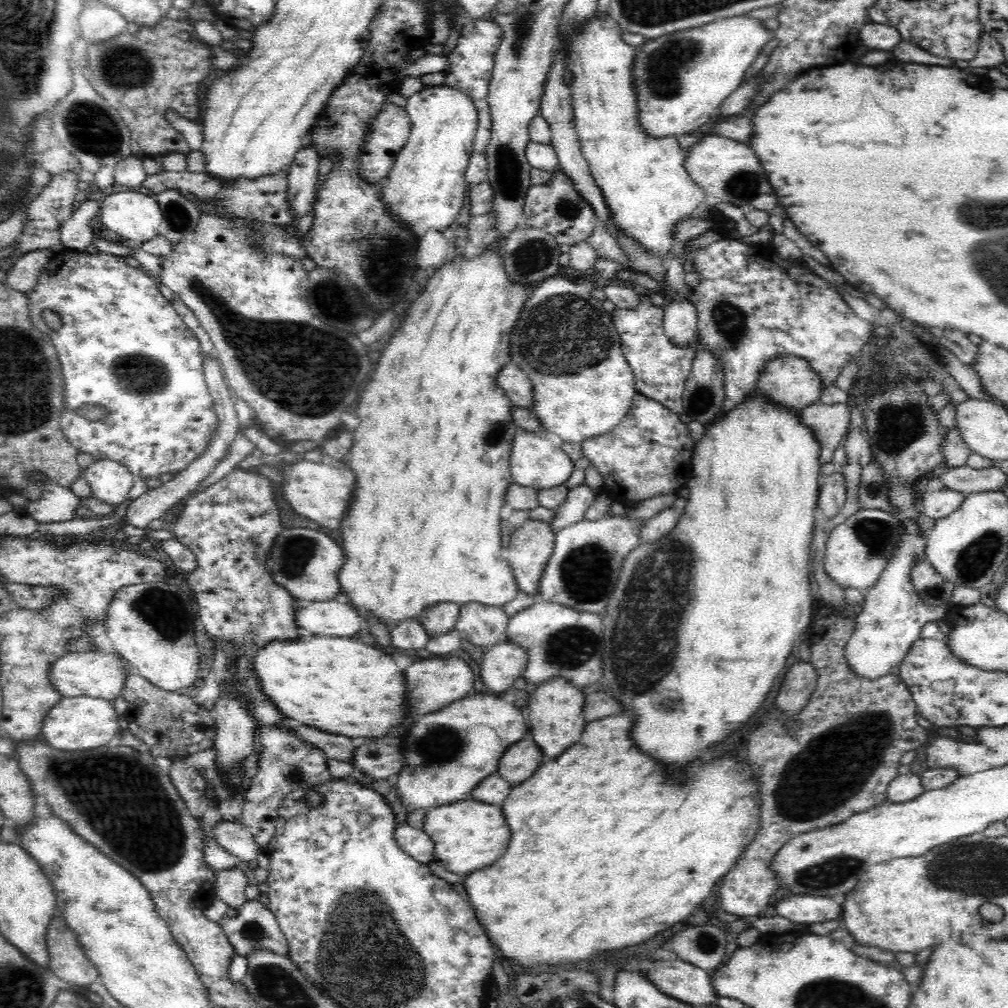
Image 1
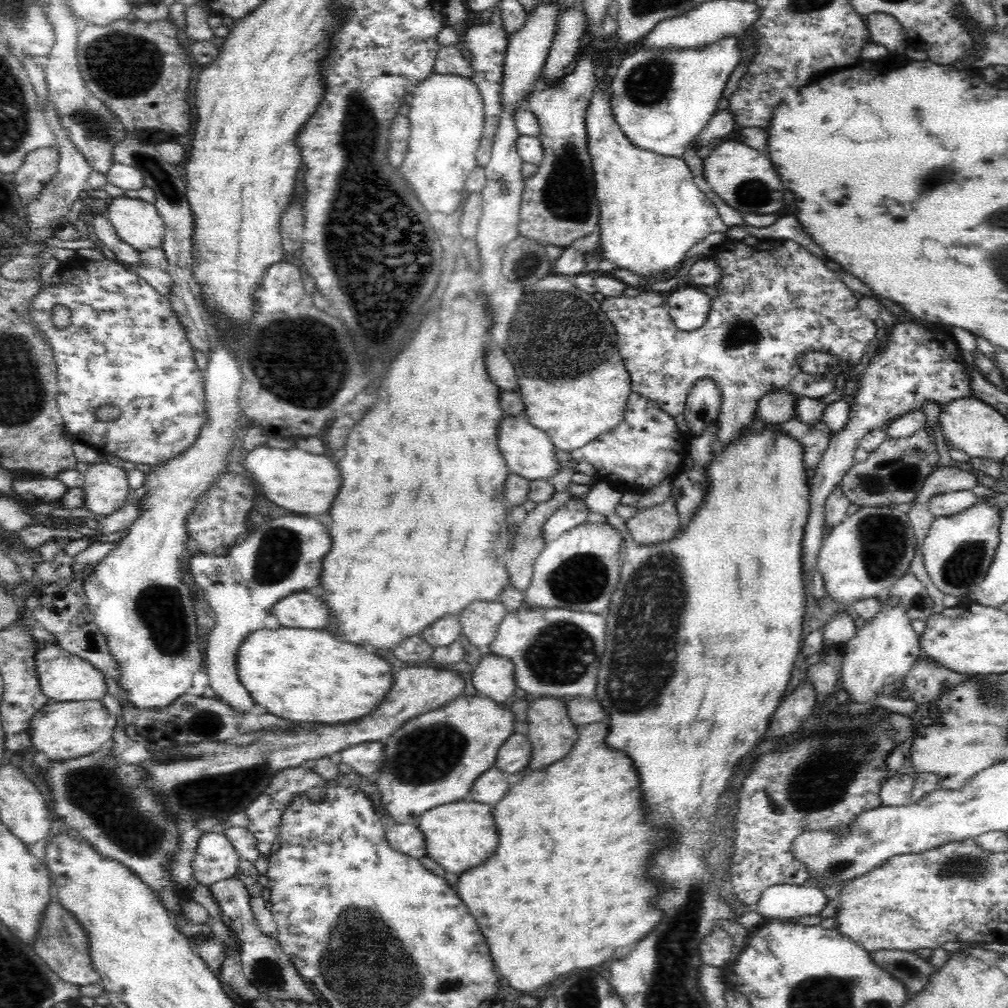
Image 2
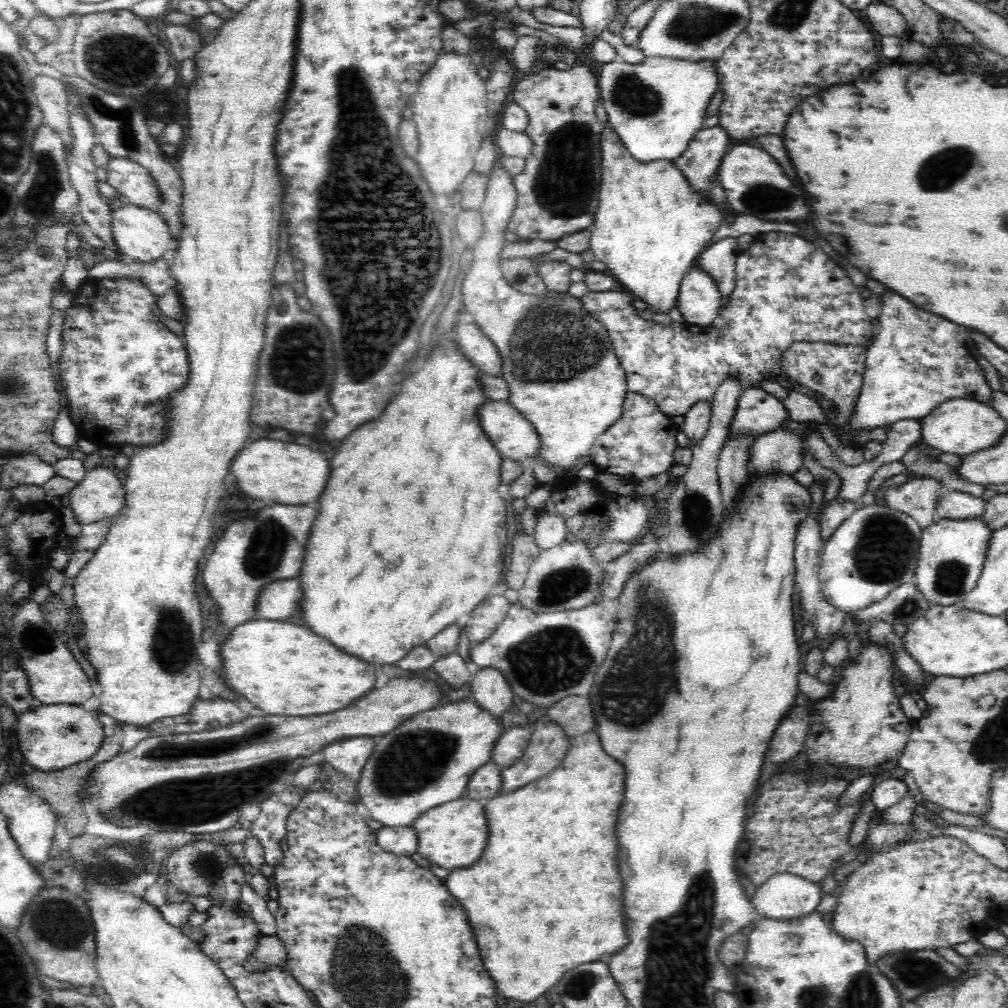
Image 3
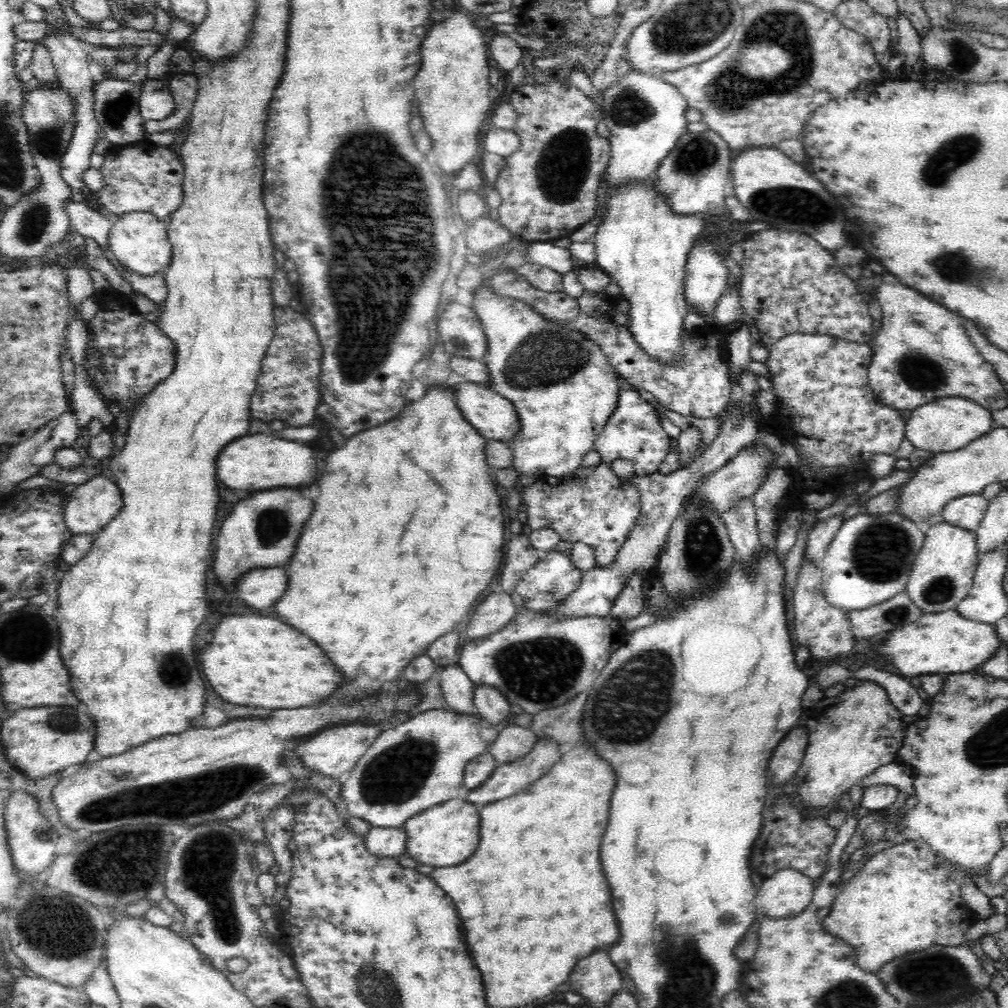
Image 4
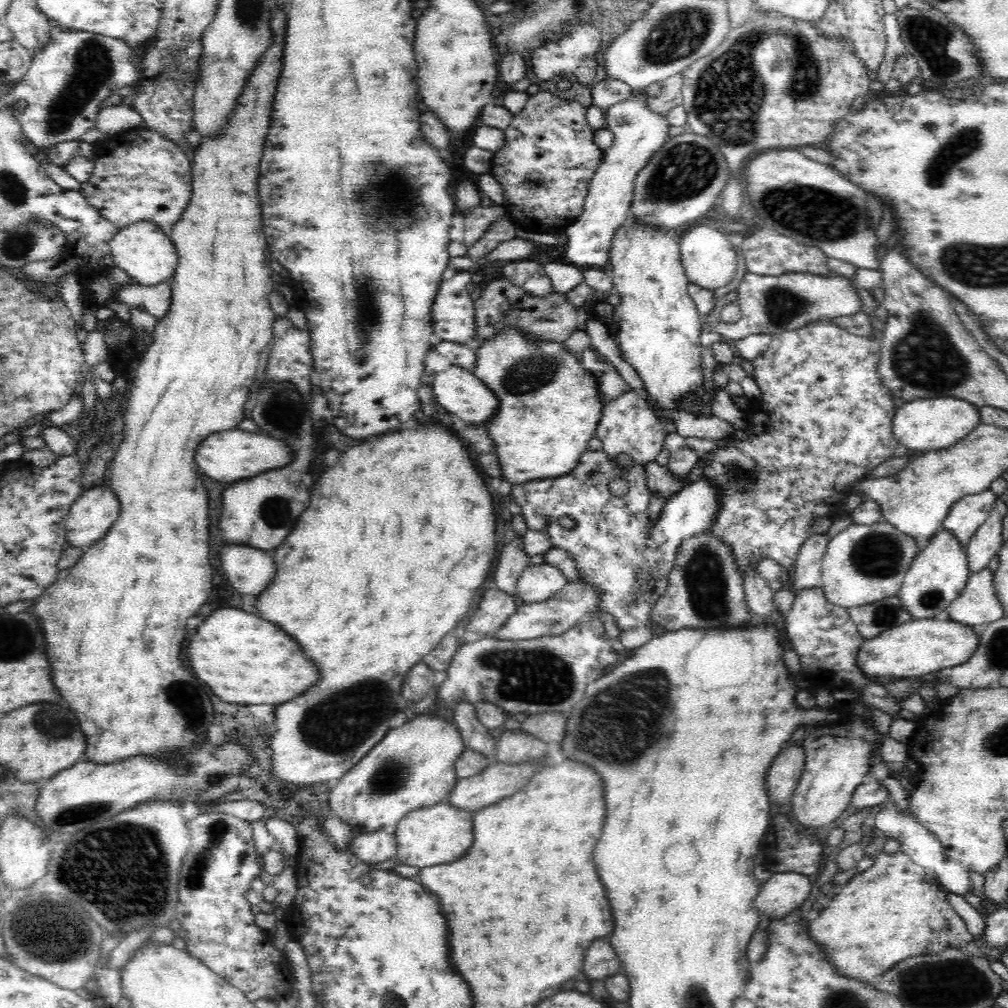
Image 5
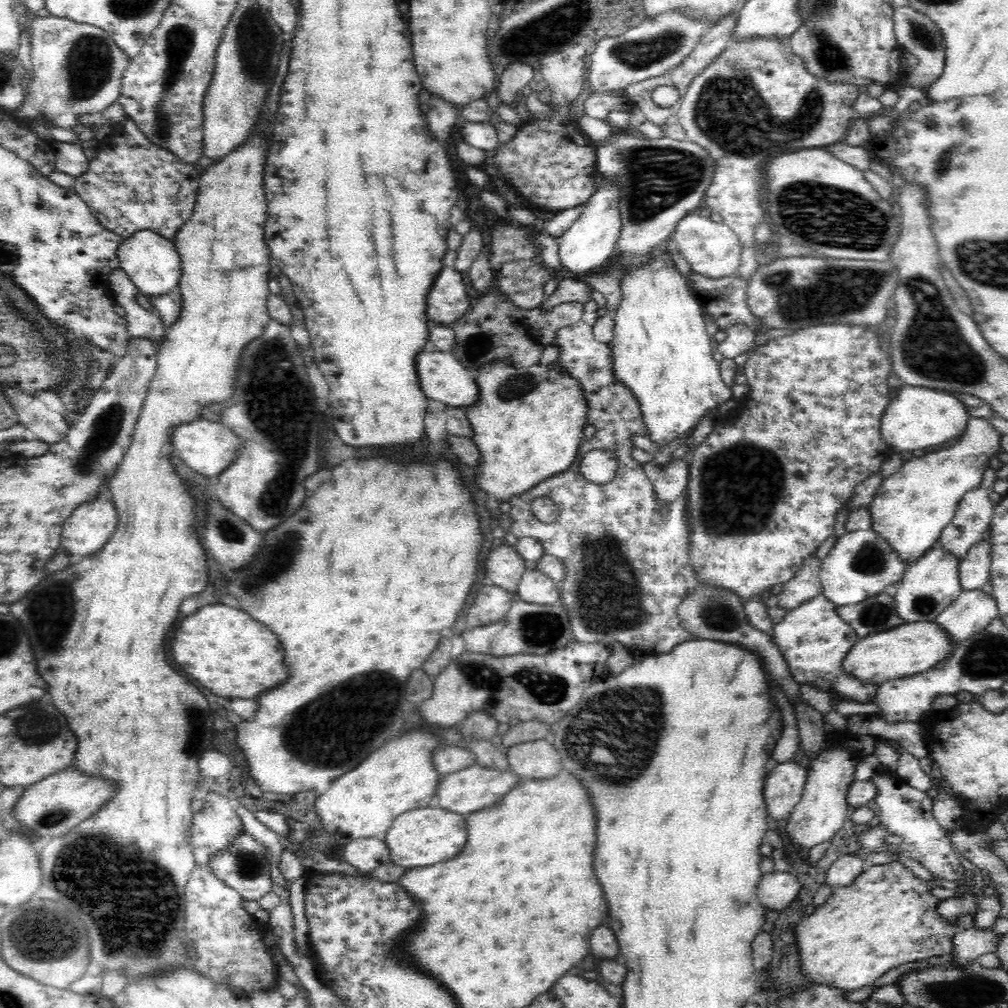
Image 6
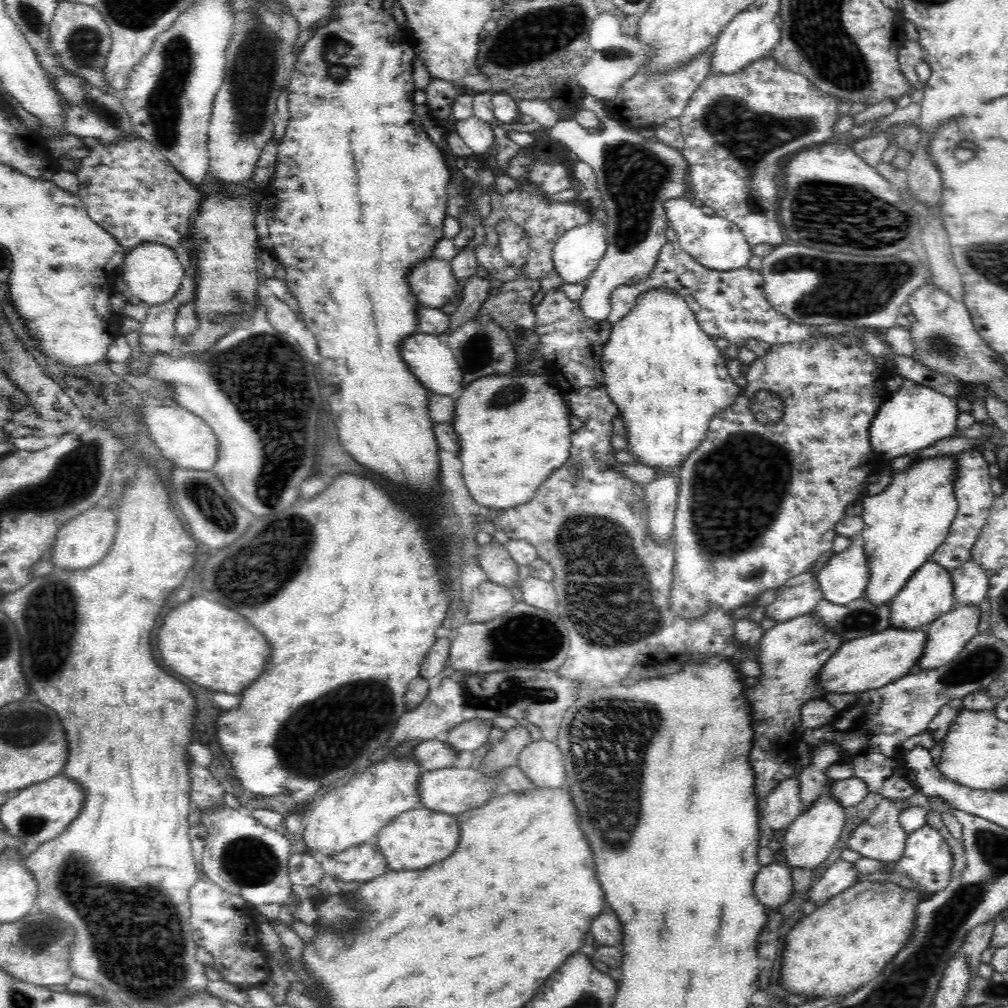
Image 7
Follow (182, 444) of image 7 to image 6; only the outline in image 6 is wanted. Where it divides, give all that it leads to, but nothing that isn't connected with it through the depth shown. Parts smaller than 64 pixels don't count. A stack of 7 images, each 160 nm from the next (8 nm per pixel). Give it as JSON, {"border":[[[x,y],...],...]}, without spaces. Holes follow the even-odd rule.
{"border":[[[198,419],[177,424],[171,434],[171,445],[184,462],[206,477],[218,476],[235,458],[241,447],[241,440],[230,428],[206,419]]]}

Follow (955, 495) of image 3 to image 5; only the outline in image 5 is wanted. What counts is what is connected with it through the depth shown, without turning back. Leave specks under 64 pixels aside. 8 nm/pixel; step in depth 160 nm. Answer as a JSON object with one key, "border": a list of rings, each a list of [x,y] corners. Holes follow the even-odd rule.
{"border":[[[991,489],[963,496],[952,504],[942,528],[949,530],[962,546],[967,547],[974,533],[988,520],[997,497]]]}

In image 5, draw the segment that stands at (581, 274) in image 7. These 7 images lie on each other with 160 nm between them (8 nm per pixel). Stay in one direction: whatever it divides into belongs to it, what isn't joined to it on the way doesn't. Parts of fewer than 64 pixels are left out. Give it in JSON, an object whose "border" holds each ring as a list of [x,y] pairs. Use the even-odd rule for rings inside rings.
{"border":[[[639,89],[633,91],[628,100],[612,104],[605,114],[605,128],[614,134],[613,145],[605,151],[594,173],[582,214],[565,230],[568,240],[564,256],[574,267],[585,269],[604,266],[610,261],[610,247],[614,238],[630,218],[629,210],[634,200],[633,182],[638,171],[646,166],[652,153],[662,148],[670,138],[666,114],[652,112],[646,101],[645,89]]]}

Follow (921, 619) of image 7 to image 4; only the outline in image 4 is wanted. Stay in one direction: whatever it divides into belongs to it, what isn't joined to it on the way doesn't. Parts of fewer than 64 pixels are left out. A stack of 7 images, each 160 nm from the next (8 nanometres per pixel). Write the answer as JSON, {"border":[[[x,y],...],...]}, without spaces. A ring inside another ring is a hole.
{"border":[[[946,521],[924,528],[924,533],[925,540],[910,569],[905,592],[926,614],[955,609],[969,593],[979,563],[977,534]]]}

